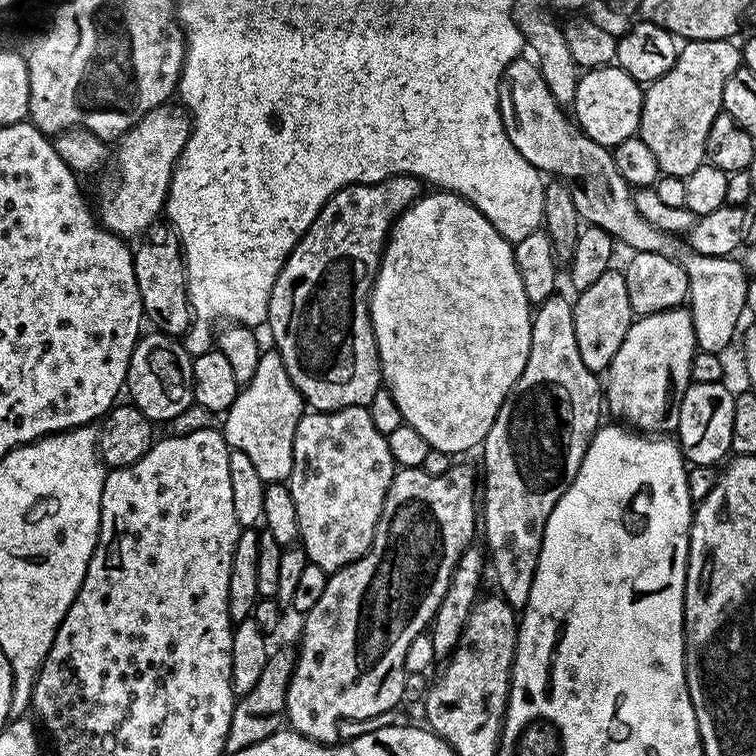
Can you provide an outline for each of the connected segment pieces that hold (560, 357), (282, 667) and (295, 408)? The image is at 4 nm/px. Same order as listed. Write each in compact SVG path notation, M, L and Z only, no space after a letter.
M557 294L535 309L532 317L532 337L530 338L528 361L518 378L518 382L512 388L512 393L502 402L502 406L498 410L498 418L494 418L494 426L490 426L490 434L486 434L482 445L482 453L484 452L484 476L482 472L482 536L484 532L485 540L483 543L486 545L486 556L490 561L490 570L496 573L496 584L500 587L497 588L499 595L503 596L504 601L509 606L517 610L523 610L527 606L528 599L530 598L530 586L534 586L534 574L536 573L538 558L542 550L542 538L546 530L546 522L550 518L554 506L558 506L558 498L562 498L562 494L566 494L570 482L574 482L574 478L582 466L582 458L586 454L593 436L596 435L596 429L601 427L602 424L602 419L600 420L600 408L602 412L602 380L597 373L586 370L586 366L578 354L578 338L574 338L572 305L573 301L569 297L567 300L563 294Z
M295 647L280 648L277 652L275 649L269 655L254 690L250 690L250 694L237 699L230 718L230 730L224 739L225 753L235 754L238 750L246 750L246 746L254 746L285 727L284 707L286 706L288 684L292 680L292 671L296 665L296 654L297 649Z
M275 350L261 351L254 378L241 387L232 405L223 413L224 439L229 449L237 448L250 457L251 464L258 469L258 478L262 478L265 485L287 481L294 466L294 434L305 411L304 400L294 382L290 382L282 358Z

